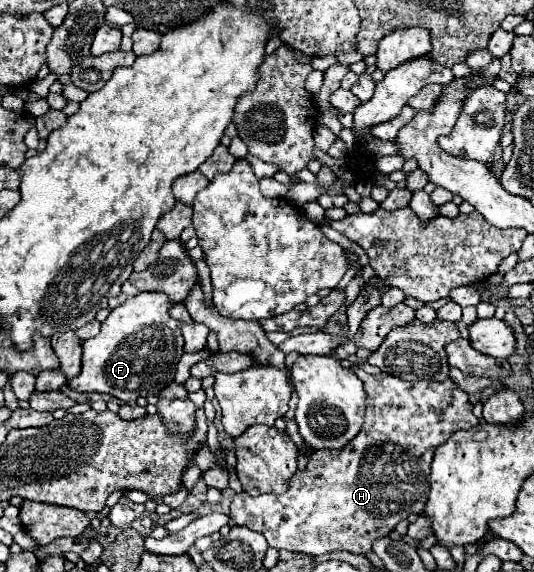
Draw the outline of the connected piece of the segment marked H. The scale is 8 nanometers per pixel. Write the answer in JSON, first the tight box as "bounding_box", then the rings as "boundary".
{"bounding_box":[230,369,478,555],"boundary":[[[356,369],[356,375],[362,379],[366,391],[366,417],[356,439],[352,439],[352,443],[340,451],[312,451],[308,467],[304,471],[296,471],[284,495],[266,493],[252,497],[238,493],[230,505],[230,519],[236,525],[262,533],[268,545],[274,549],[300,551],[308,555],[324,555],[346,549],[350,553],[368,555],[374,539],[386,537],[394,525],[406,519],[410,513],[424,511],[430,491],[430,463],[434,449],[458,429],[472,429],[478,425],[468,395],[450,377],[444,381],[408,383],[394,379],[388,373],[368,375],[362,369]]]}

